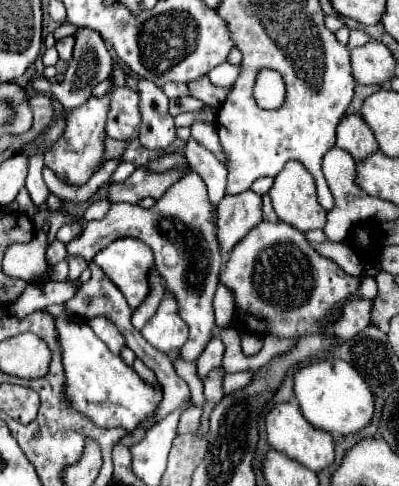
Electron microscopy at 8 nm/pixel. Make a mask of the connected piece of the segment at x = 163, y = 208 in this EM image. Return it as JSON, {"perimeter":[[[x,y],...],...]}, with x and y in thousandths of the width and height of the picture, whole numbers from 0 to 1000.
{"perimeter":[[[489,354],[459,358],[373,432],[353,428],[348,420],[278,420],[273,436],[253,453],[218,457],[208,465],[208,477],[193,494],[168,502],[173,527],[208,527],[218,539],[233,535],[233,527],[258,514],[283,494],[328,486],[348,490],[393,523],[404,519],[404,506],[414,498],[429,498],[444,519],[459,531],[459,543],[444,543],[434,551],[414,543],[393,543],[393,560],[414,580],[419,601],[429,601],[449,630],[449,650],[474,671],[474,695],[464,712],[449,720],[449,737],[489,745],[499,728],[509,724],[514,708],[529,700],[539,679],[539,654],[534,654],[534,605],[549,584],[549,560],[559,547],[559,527],[549,519],[549,494],[539,486],[539,424],[524,416],[519,383],[509,379],[504,362]]]}

